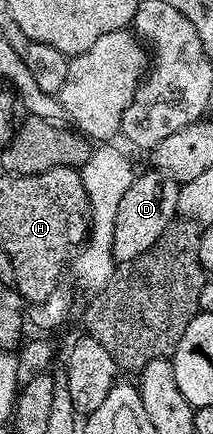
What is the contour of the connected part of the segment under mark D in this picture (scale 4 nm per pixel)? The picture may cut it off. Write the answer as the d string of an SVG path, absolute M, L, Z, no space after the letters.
M148 168L145 174L137 173L127 188L118 206L114 223L113 256L120 264L133 262L142 252L149 250L162 236L162 232L177 217L178 192L181 183L155 168Z

